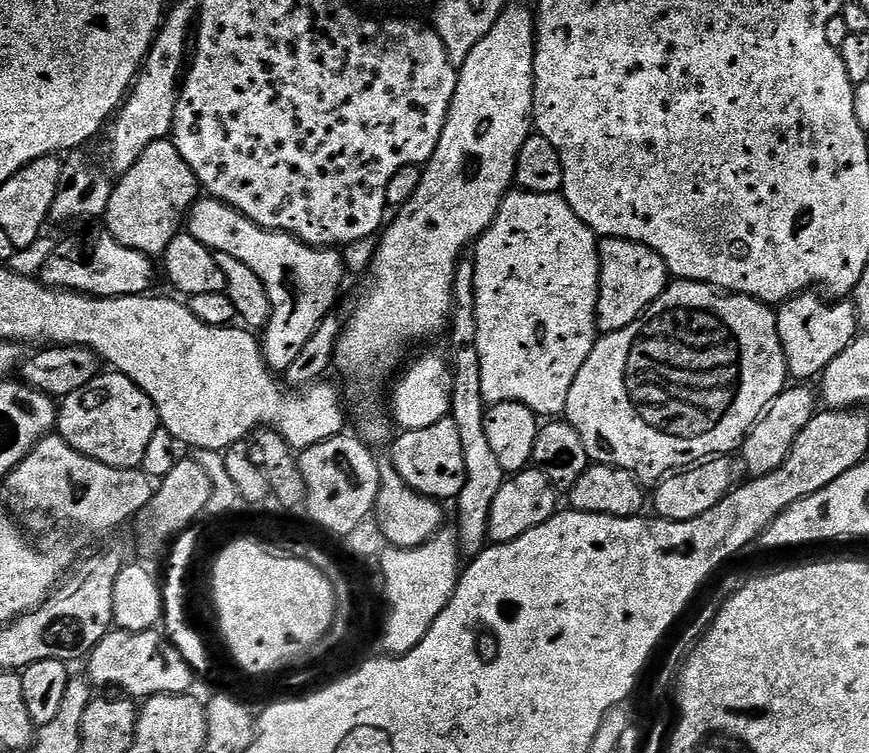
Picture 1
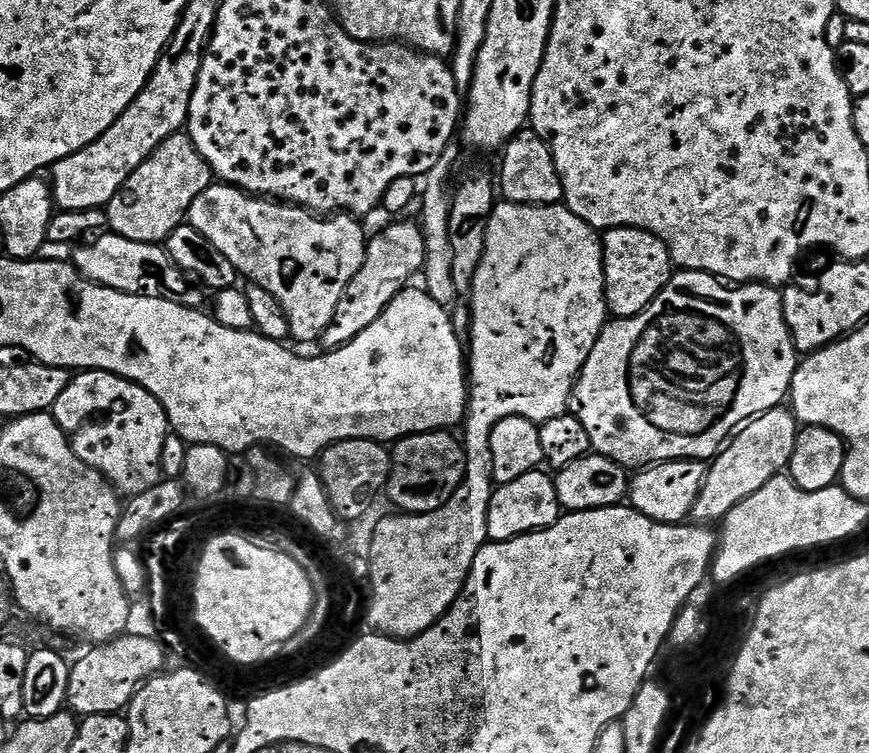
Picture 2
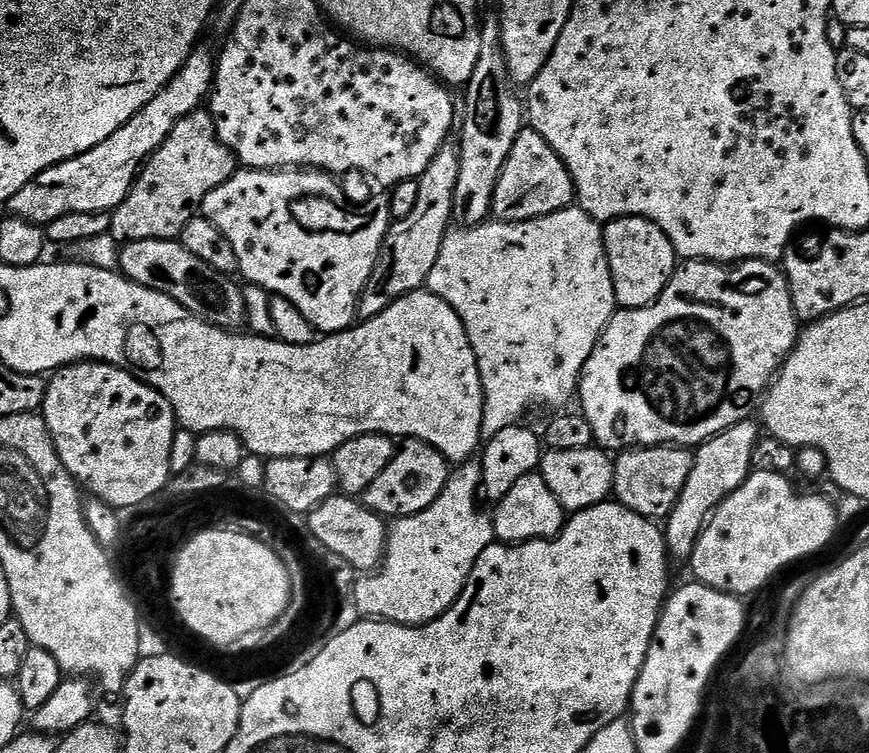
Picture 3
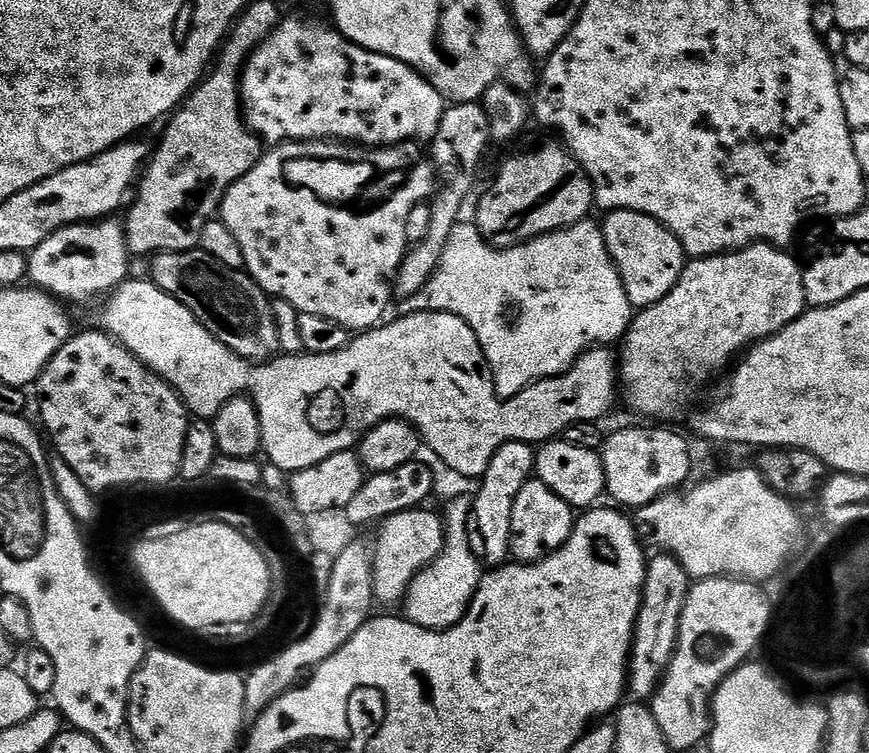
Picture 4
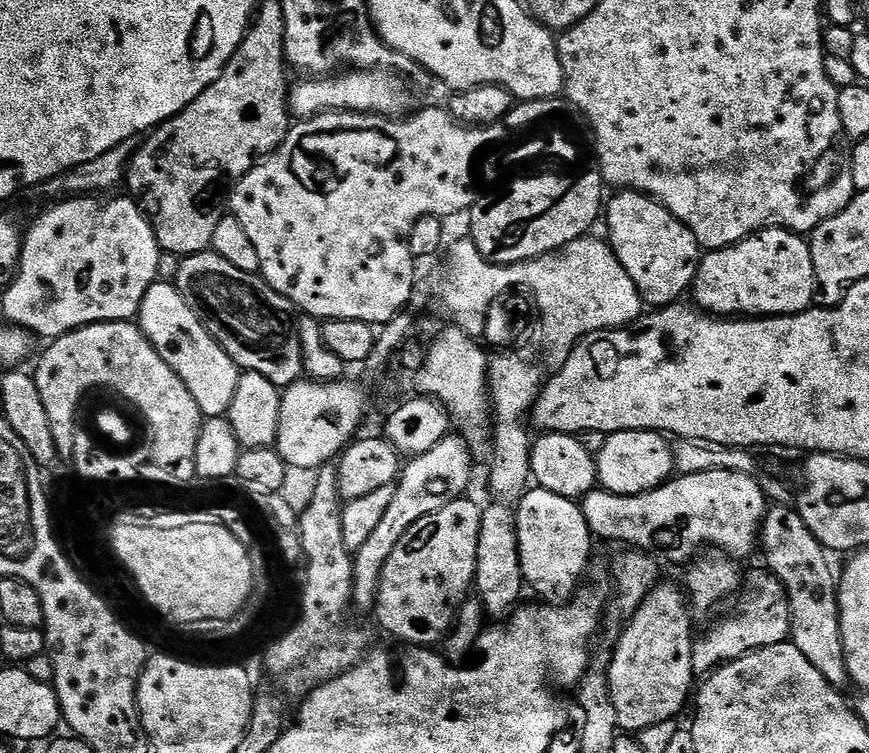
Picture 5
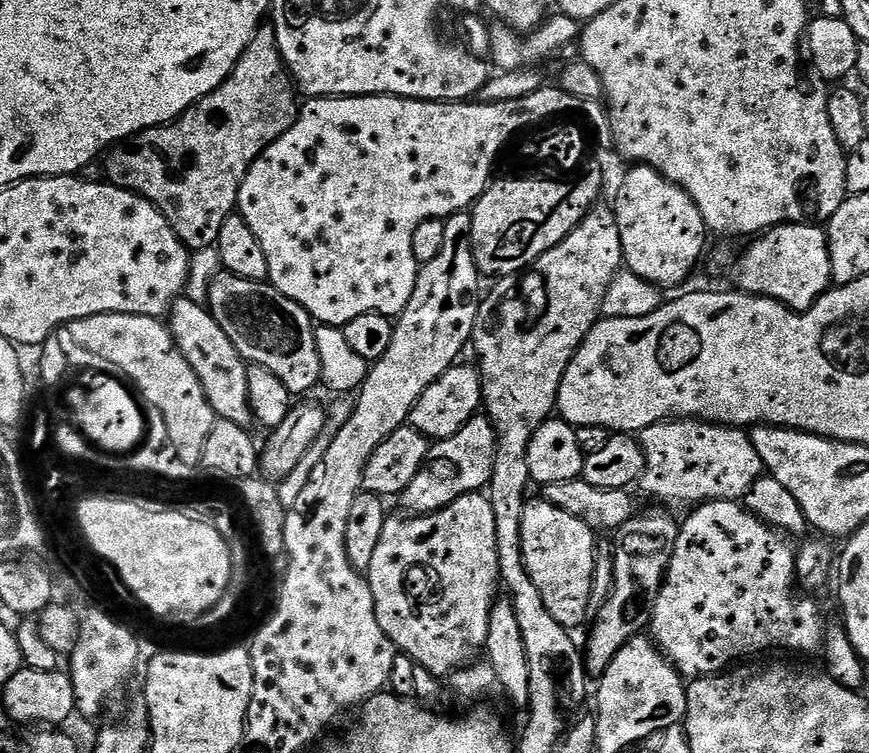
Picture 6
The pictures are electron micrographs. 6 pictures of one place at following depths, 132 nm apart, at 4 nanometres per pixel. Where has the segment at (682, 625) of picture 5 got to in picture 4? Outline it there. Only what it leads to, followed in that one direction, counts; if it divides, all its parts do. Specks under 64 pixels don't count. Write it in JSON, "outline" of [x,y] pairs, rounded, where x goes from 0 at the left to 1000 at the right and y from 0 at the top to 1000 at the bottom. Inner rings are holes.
{"outline":[[[755,736],[755,740],[751,737],[747,742],[736,814],[732,822],[732,841],[727,843],[727,870],[723,878],[720,914],[733,931],[741,932],[749,927],[764,903],[773,870],[778,867],[780,831],[793,780],[793,762],[778,745],[778,740]]]}

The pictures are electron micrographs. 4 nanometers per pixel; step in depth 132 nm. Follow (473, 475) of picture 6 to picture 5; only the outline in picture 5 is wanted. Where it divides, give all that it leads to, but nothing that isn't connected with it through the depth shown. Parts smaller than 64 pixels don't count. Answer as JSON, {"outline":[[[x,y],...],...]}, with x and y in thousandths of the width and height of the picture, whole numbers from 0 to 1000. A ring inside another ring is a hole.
{"outline":[[[517,576],[509,582],[509,587],[504,587],[504,592],[499,592],[499,598],[490,598],[490,603],[473,607],[464,618],[455,641],[453,663],[450,664],[444,683],[440,683],[435,699],[430,699],[426,714],[421,714],[417,730],[412,730],[406,737],[404,801],[409,806],[411,802],[417,811],[423,814],[432,809],[433,790],[437,782],[437,769],[440,768],[440,757],[444,752],[444,741],[449,741],[449,736],[453,736],[453,725],[458,725],[463,709],[467,709],[467,704],[472,704],[472,699],[476,699],[476,693],[481,693],[490,683],[499,683],[499,677],[509,677],[509,672],[530,663],[537,655],[534,652],[537,651],[539,641],[543,637],[543,610],[545,610],[544,602],[541,599],[539,588],[534,586],[534,580],[528,576]]]}

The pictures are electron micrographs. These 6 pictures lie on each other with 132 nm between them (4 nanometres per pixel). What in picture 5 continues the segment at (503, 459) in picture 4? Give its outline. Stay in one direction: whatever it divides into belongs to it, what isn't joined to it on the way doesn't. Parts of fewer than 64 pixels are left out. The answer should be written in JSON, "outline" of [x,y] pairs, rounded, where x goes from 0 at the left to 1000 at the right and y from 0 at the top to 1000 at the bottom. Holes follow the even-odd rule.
{"outline":[[[566,667],[563,675],[558,673],[554,679],[552,687],[555,699],[550,709],[550,752],[545,786],[563,819],[579,819],[600,801],[598,790],[605,786],[596,730],[594,683],[583,668]]]}

